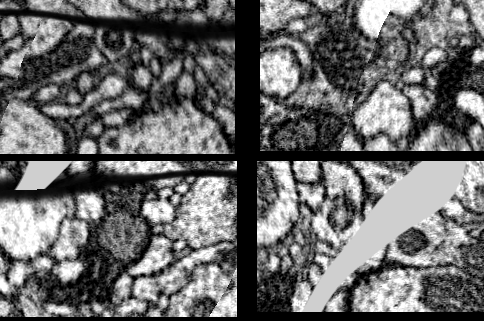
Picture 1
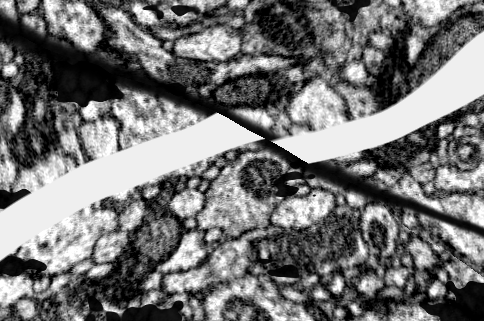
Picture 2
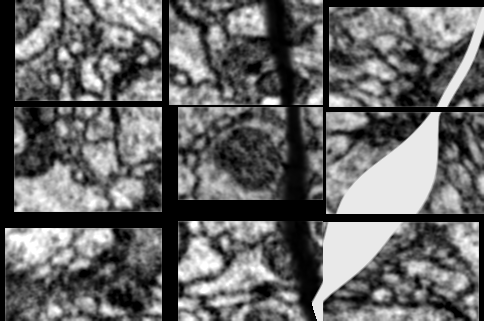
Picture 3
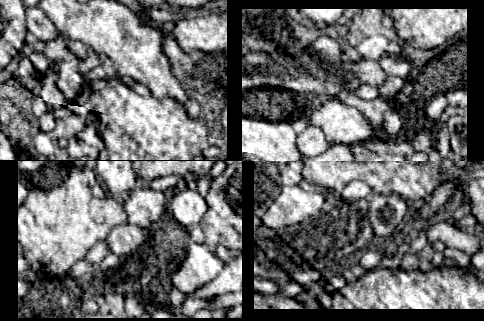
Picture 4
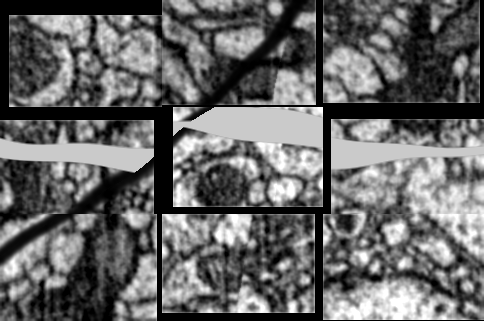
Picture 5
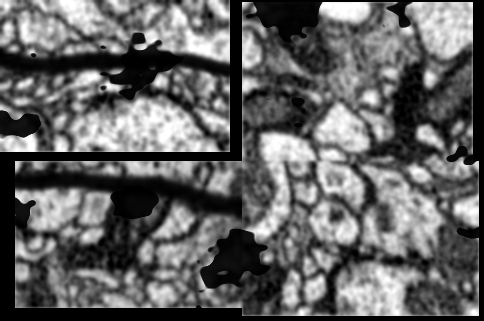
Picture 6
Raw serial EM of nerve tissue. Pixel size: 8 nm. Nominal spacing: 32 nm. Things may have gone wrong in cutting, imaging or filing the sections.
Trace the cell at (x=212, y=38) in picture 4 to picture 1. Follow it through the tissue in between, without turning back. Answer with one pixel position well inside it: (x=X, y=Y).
(x=279, y=74)

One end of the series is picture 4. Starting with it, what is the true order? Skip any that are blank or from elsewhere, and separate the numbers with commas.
4, 3, 5, 2, 6, 1

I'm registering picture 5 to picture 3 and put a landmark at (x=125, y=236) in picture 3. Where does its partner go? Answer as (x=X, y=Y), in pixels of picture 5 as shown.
(x=96, y=245)

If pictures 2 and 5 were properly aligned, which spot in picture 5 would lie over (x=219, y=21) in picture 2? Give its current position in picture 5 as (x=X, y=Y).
(x=259, y=21)

